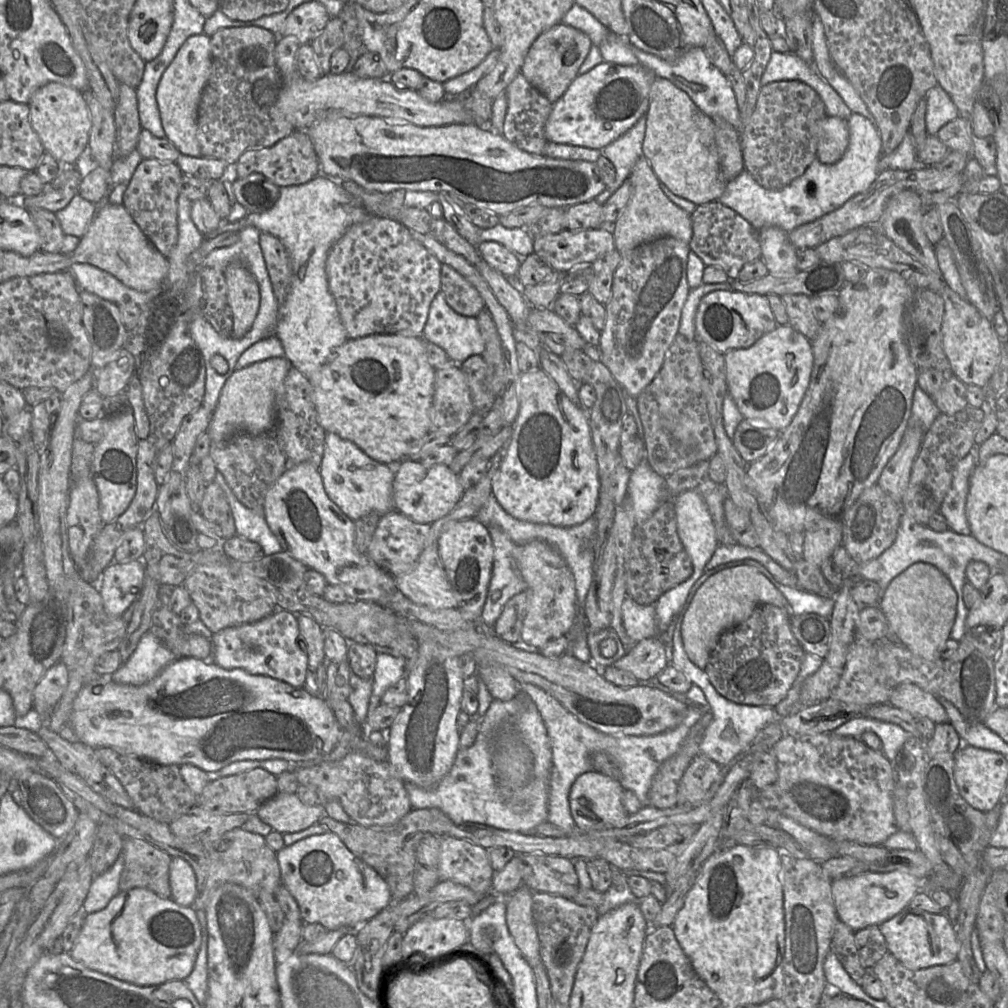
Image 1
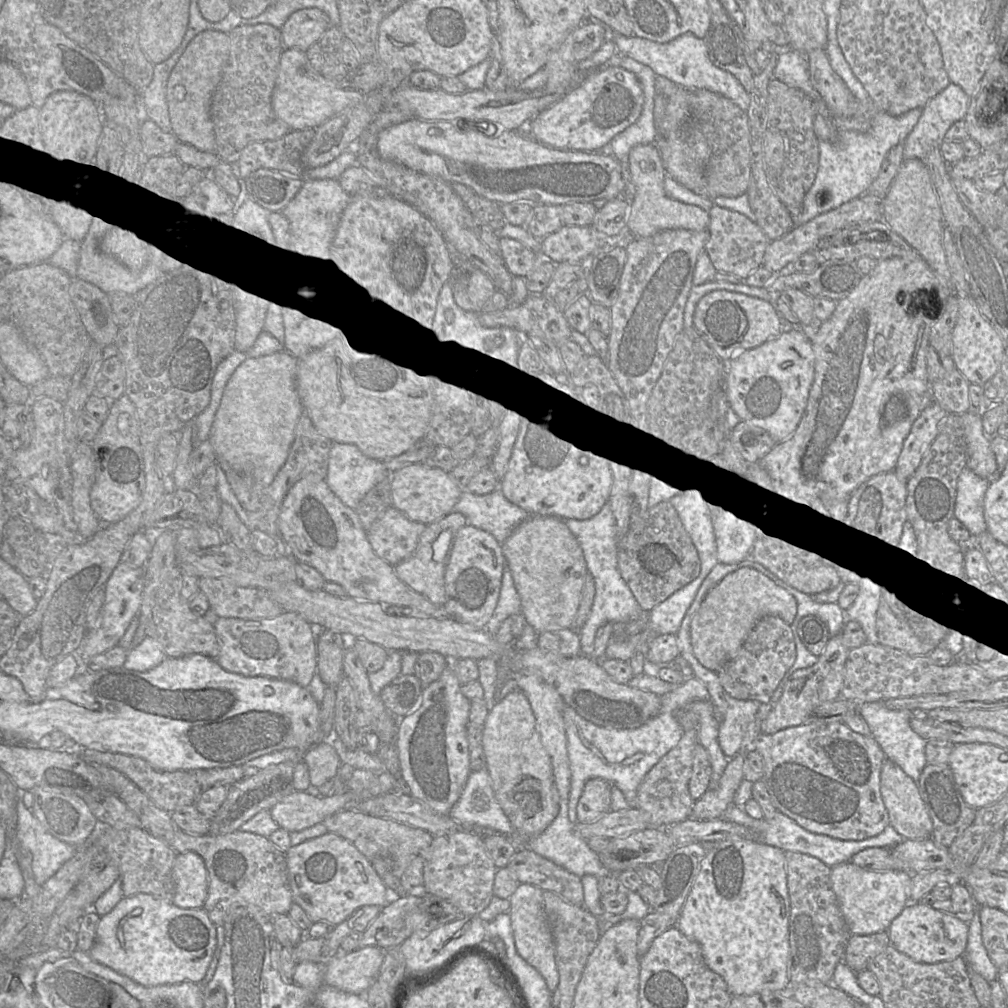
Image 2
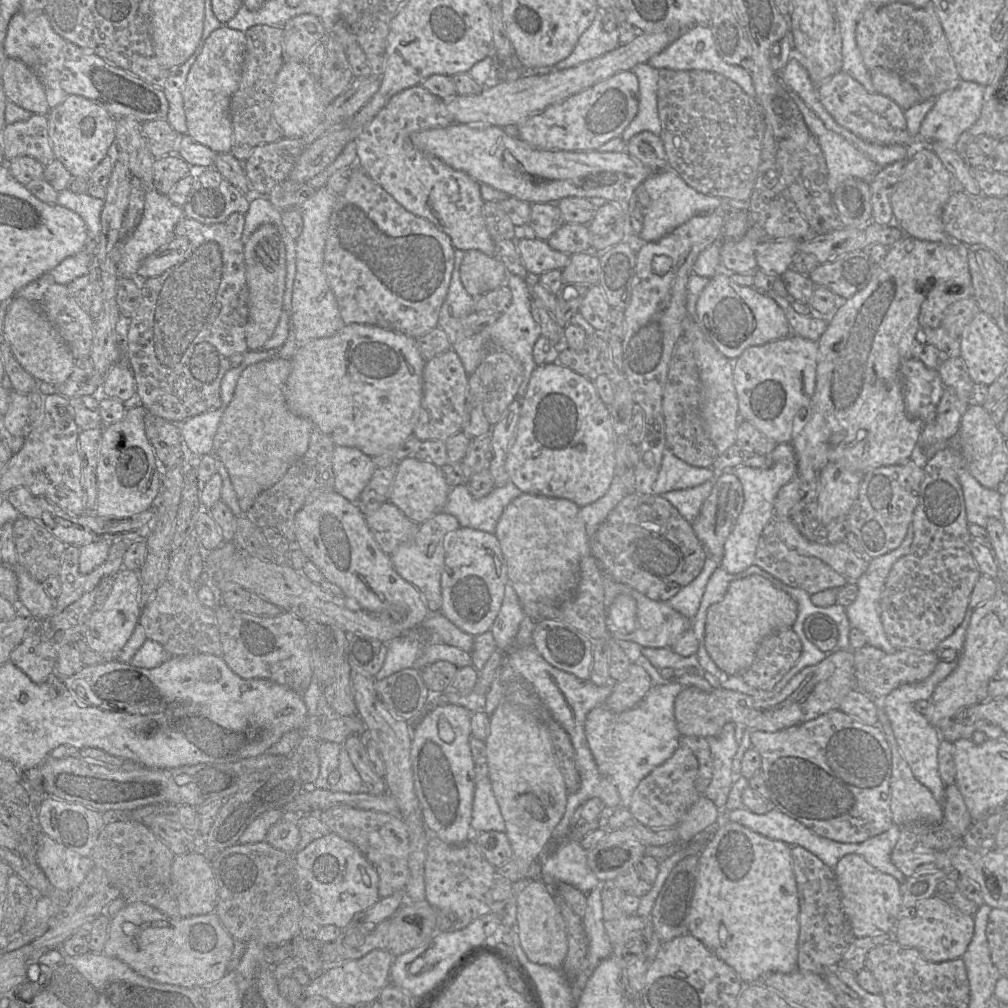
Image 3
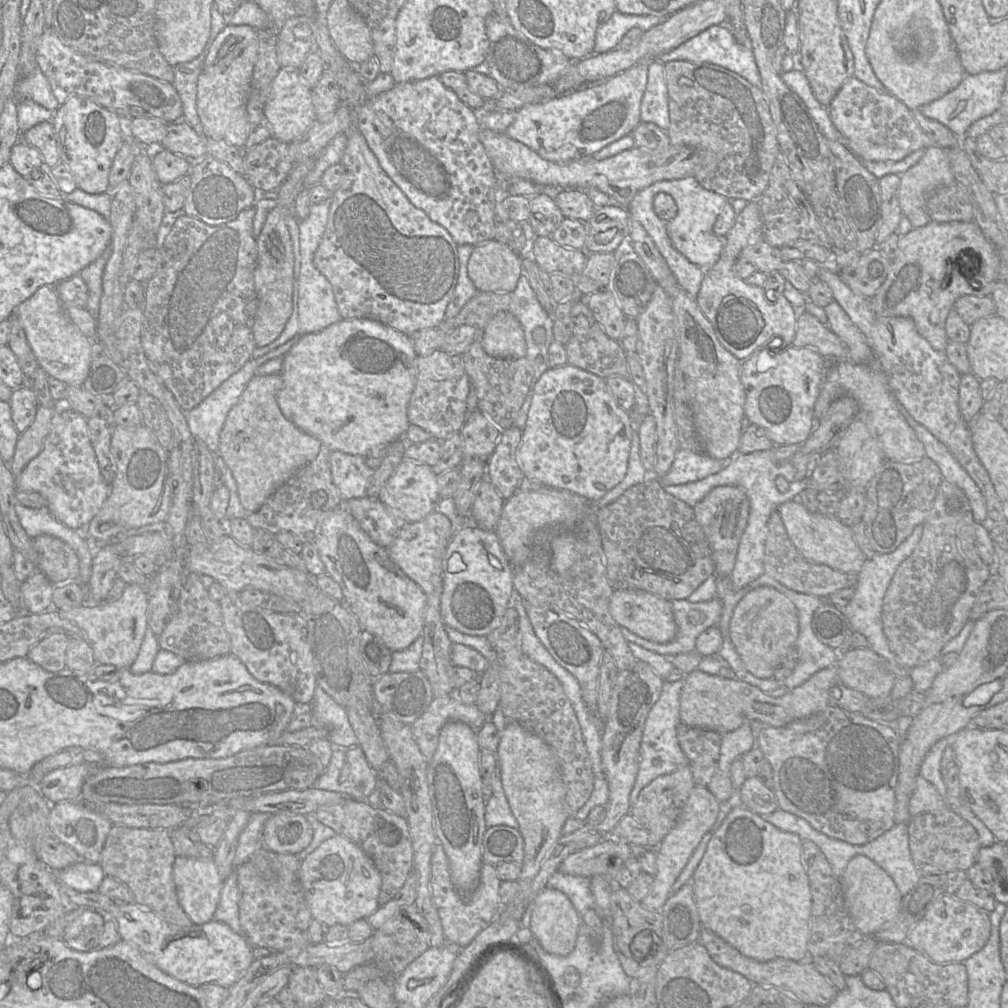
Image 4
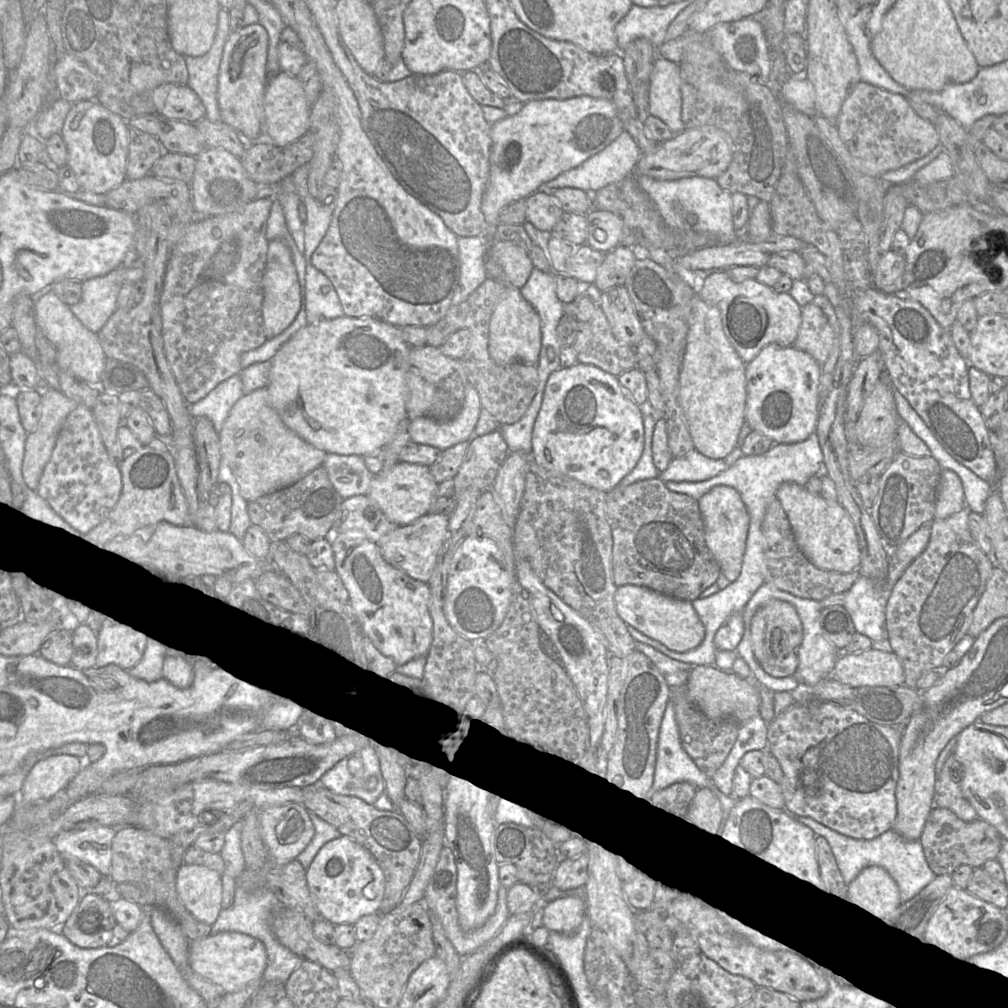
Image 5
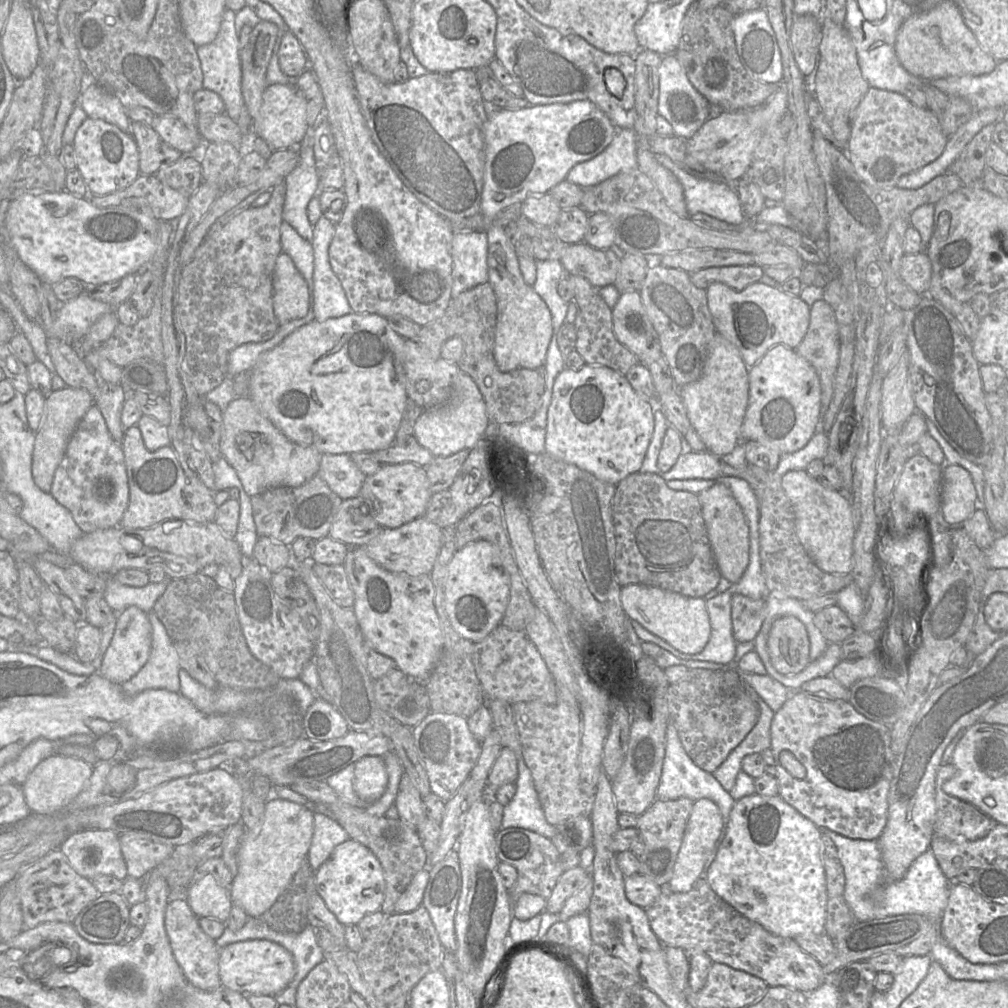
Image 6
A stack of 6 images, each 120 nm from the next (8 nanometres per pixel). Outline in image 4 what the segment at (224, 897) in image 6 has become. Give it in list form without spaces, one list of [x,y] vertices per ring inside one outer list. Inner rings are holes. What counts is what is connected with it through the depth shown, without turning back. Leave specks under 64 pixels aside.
[[[176,856],[173,880],[179,904],[193,924],[212,921],[223,886],[214,861]]]

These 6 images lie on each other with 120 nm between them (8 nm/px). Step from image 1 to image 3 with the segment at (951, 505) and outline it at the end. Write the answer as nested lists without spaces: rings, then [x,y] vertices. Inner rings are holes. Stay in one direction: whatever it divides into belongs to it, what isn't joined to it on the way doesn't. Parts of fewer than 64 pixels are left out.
[[[966,466],[959,469],[958,479],[963,490],[968,523],[985,527],[989,518],[1001,520],[1002,494],[997,489],[982,485]]]

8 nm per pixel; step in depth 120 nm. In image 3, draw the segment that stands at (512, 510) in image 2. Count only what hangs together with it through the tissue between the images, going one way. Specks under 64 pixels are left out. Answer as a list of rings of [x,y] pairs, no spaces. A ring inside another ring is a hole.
[[[508,482],[505,486],[495,487],[487,496],[476,499],[470,494],[466,484],[457,485],[450,489],[443,511],[456,517],[461,527],[494,533],[505,507],[520,494],[521,491]]]

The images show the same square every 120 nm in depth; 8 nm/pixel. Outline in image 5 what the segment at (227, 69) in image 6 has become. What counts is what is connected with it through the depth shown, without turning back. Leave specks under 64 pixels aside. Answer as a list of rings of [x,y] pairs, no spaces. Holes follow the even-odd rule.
[[[220,9],[217,31],[209,51],[199,57],[185,57],[188,70],[187,86],[199,96],[206,108],[205,118],[212,122],[221,121],[217,101],[218,74],[230,32],[229,11]]]

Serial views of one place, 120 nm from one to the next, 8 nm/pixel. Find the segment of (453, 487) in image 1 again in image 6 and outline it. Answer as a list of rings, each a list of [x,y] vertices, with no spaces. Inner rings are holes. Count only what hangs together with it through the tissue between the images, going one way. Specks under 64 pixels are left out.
[[[399,463],[382,465],[375,474],[367,476],[359,496],[374,503],[374,519],[382,528],[398,528],[424,516],[432,493],[424,467]]]

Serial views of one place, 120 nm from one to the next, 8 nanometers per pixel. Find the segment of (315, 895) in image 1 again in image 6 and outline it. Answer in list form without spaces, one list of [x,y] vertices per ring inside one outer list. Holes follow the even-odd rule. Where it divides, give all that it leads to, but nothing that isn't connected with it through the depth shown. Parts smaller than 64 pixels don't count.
[[[352,839],[336,846],[328,860],[316,870],[315,886],[327,908],[344,926],[358,925],[366,915],[380,911],[385,897],[385,879],[379,860],[367,847]]]

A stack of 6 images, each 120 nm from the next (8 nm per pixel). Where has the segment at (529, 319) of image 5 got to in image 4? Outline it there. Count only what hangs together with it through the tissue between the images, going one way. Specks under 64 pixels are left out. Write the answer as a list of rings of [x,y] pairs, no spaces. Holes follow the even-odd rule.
[[[501,311],[489,320],[482,332],[482,346],[496,358],[526,358],[523,328],[508,311]]]

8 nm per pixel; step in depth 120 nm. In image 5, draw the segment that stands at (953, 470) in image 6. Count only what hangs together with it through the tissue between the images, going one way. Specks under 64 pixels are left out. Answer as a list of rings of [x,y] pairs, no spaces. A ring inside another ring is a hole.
[[[943,469],[937,485],[935,518],[947,518],[964,506],[967,505],[960,477],[952,470]]]

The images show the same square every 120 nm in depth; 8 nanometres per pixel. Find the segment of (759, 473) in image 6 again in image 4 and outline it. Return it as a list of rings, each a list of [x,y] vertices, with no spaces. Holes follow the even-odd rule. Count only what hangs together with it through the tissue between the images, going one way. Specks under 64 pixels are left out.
[[[778,510],[772,512],[768,521],[763,563],[765,573],[787,588],[817,597],[829,597],[839,590],[855,587],[858,579],[856,573],[840,572],[806,560],[791,542]]]

